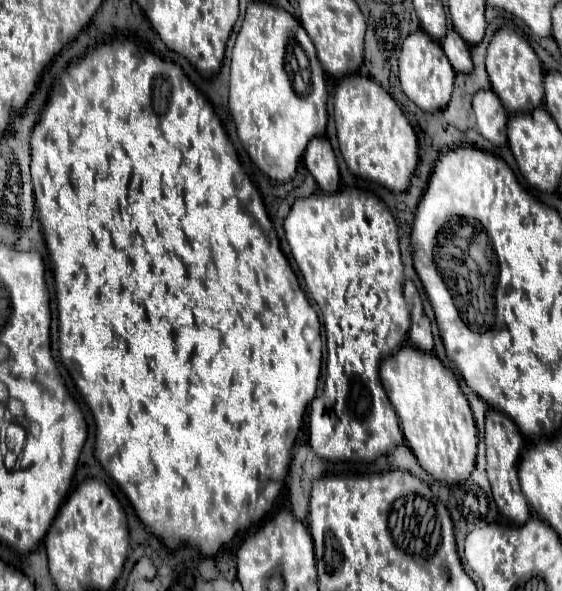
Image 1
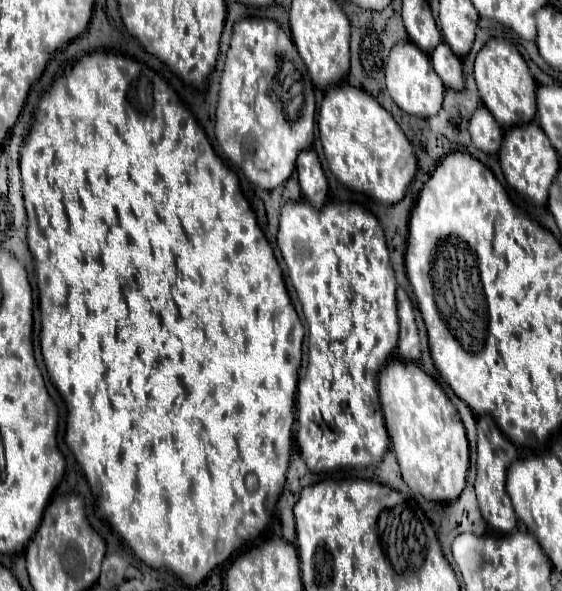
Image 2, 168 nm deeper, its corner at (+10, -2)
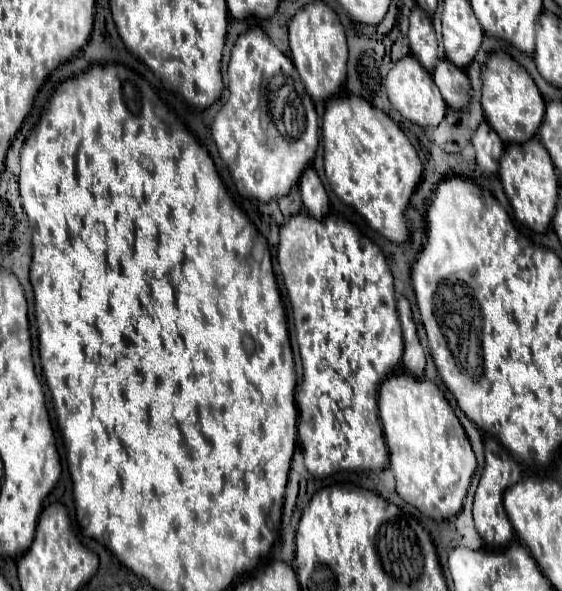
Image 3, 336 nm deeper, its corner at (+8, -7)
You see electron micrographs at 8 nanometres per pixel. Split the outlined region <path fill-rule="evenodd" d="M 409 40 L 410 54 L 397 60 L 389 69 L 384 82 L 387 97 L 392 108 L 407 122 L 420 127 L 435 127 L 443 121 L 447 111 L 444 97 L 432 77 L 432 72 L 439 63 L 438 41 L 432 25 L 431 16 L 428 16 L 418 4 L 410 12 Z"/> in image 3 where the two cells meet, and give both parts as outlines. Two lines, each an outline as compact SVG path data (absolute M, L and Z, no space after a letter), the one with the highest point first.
M418 4L410 12L409 29L407 37L409 40L410 54L425 67L426 71L432 73L436 64L439 63L438 41L436 32L432 25L431 16L428 16Z
M408 54L394 63L387 73L384 86L392 108L407 122L429 128L443 121L448 109L446 101L434 83L432 74L422 67L414 55Z

